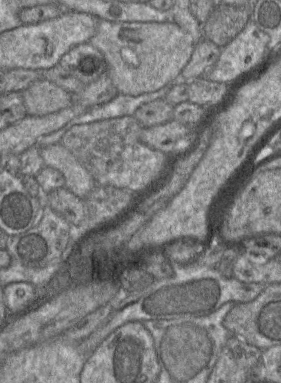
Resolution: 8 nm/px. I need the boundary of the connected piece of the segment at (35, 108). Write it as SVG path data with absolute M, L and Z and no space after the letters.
M44 78L22 91L23 102L29 116L44 116L60 111L74 102L74 95Z

